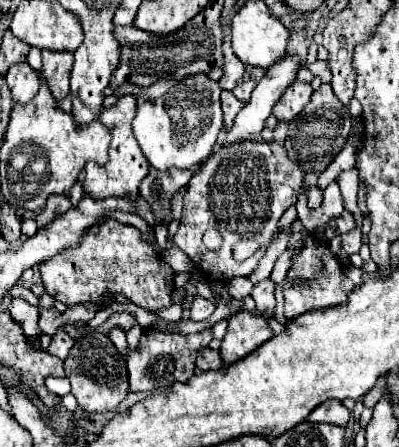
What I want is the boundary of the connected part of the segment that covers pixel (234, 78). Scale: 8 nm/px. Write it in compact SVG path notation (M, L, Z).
M223 23L222 31L224 34L224 54L226 54L226 62L224 62L224 78L219 81L222 90L232 90L236 86L236 82L242 78L244 74L244 64L236 58L234 50L231 46L231 27Z

